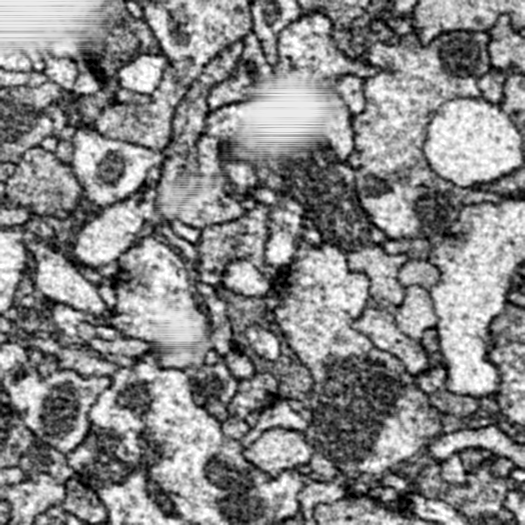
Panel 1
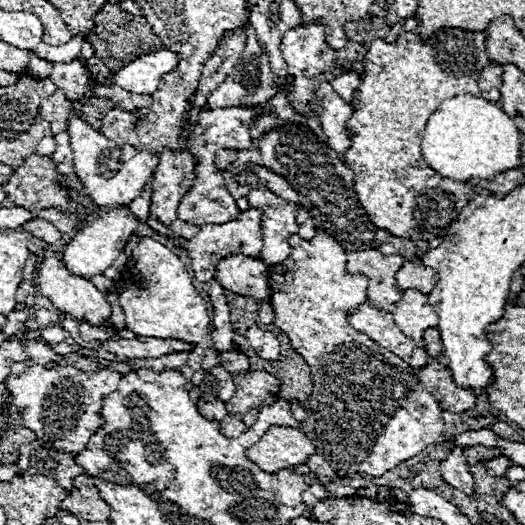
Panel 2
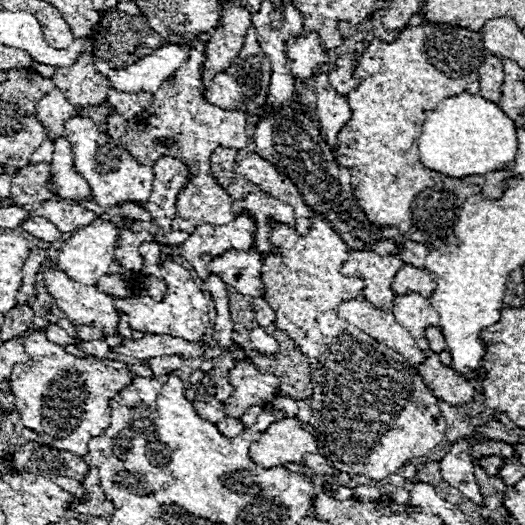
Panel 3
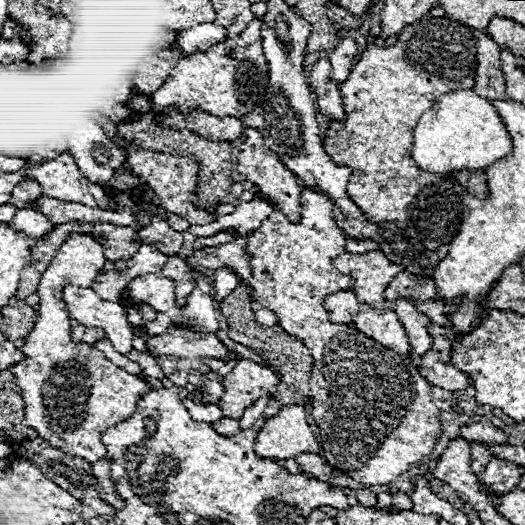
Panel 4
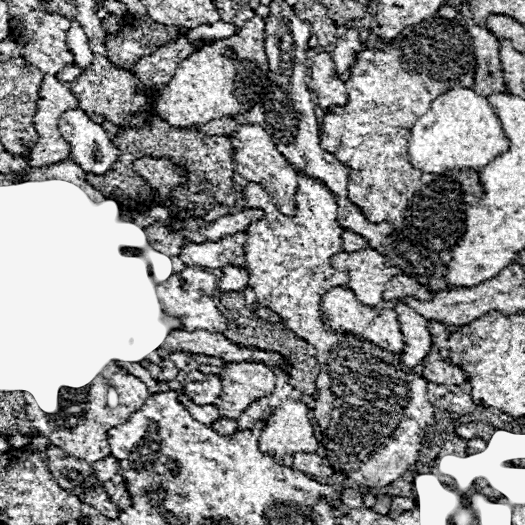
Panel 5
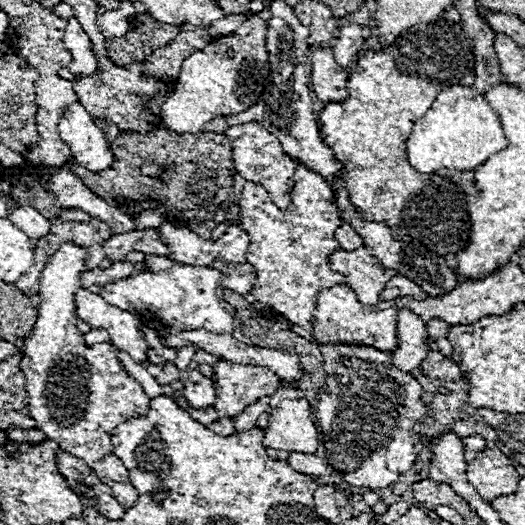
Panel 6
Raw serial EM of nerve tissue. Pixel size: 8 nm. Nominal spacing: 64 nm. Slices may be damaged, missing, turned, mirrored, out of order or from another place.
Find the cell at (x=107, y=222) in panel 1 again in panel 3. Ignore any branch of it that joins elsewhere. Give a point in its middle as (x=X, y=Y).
(x=87, y=256)

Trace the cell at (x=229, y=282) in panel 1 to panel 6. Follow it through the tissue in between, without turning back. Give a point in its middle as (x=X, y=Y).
(x=186, y=248)

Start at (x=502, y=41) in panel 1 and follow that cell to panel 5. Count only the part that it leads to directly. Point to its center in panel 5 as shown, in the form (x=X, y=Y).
(x=504, y=27)

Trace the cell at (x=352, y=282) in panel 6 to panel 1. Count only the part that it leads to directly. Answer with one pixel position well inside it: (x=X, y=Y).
(x=384, y=286)

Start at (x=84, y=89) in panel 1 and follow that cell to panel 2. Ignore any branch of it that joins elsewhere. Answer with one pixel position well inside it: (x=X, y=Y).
(x=119, y=98)

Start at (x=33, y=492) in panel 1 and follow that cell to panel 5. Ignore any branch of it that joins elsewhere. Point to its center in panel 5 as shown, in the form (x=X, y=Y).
(x=24, y=495)

